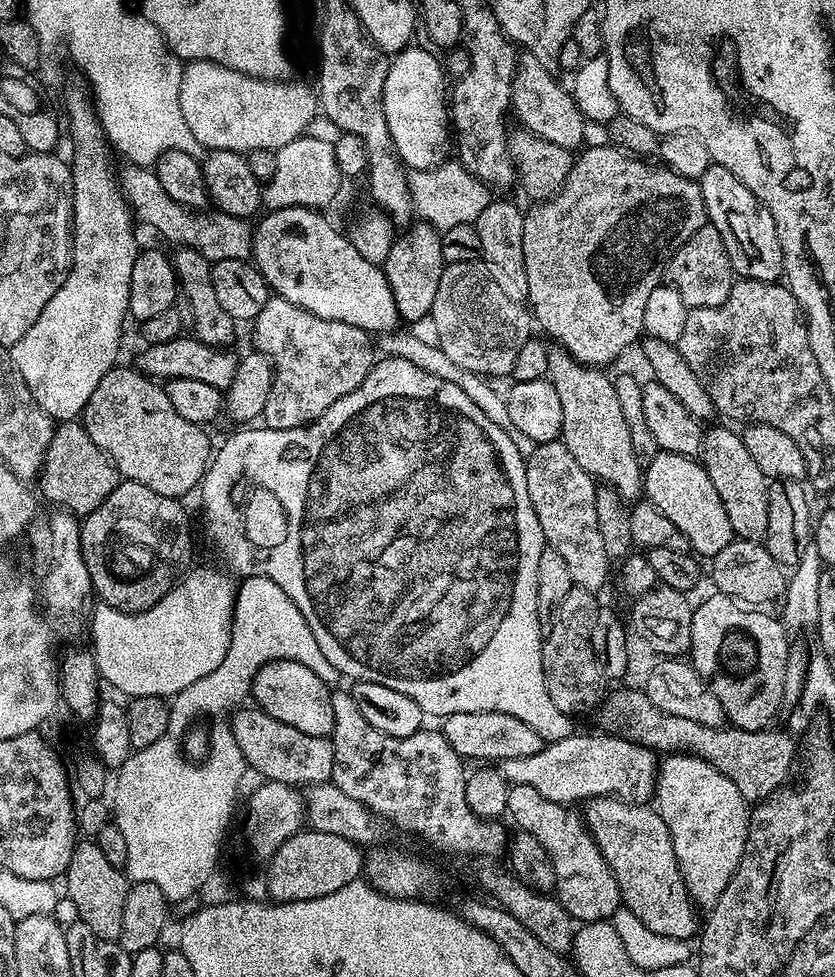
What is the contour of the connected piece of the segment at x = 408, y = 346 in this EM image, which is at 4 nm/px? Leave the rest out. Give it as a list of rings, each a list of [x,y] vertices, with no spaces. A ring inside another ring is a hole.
[[[393,330],[383,333],[378,340],[378,348],[384,356],[397,356],[398,358],[406,358],[406,362],[414,362],[414,366],[419,366],[421,370],[426,370],[430,374],[434,374],[438,378],[446,378],[446,382],[454,382],[464,393],[466,398],[470,398],[470,402],[474,402],[474,406],[478,406],[478,410],[482,410],[486,414],[486,418],[490,418],[490,422],[494,422],[502,430],[506,430],[510,434],[510,438],[514,442],[514,446],[518,446],[521,456],[527,458],[537,444],[530,438],[526,438],[522,434],[522,430],[518,430],[514,426],[514,422],[510,422],[510,410],[508,409],[505,397],[500,396],[491,388],[489,381],[483,376],[479,376],[477,372],[470,370],[462,370],[462,366],[458,366],[454,362],[450,362],[447,354],[441,350],[439,343],[433,342],[431,339],[423,340],[420,336],[415,336],[412,332],[400,332],[401,330]]]

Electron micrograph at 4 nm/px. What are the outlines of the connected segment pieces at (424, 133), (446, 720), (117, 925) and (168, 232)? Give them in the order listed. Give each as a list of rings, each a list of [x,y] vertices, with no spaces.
[[[409,46],[403,48],[401,52],[395,53],[389,62],[389,72],[386,74],[385,90],[384,90],[384,110],[386,114],[386,123],[389,126],[390,138],[393,139],[395,151],[399,153],[400,159],[409,169],[415,171],[426,171],[429,168],[436,168],[449,159],[448,142],[450,146],[450,104],[446,99],[446,88],[444,92],[444,80],[446,81],[446,73],[442,67],[441,61],[435,58],[433,51],[428,51],[423,46]]]
[[[471,712],[470,714],[450,714],[443,717],[442,731],[446,742],[465,761],[499,762],[510,758],[530,758],[530,754],[538,754],[545,746],[534,726],[522,722],[522,718],[514,718],[514,714],[501,712]]]
[[[94,842],[77,843],[70,858],[70,866],[62,877],[68,883],[66,894],[78,906],[79,923],[90,926],[98,938],[119,941],[122,934],[122,909],[126,906],[130,881],[119,868],[110,866],[109,860]]]
[[[125,163],[123,167],[124,169],[119,169],[118,172],[120,192],[124,196],[124,201],[128,203],[128,207],[132,209],[133,217],[139,223],[141,220],[146,227],[153,228],[162,239],[169,240],[172,246],[198,250],[198,254],[202,254],[213,262],[217,260],[248,260],[251,257],[254,228],[248,220],[231,216],[219,210],[197,210],[182,206],[178,202],[174,202],[174,198],[170,198],[170,194],[166,194],[162,182],[158,182],[155,171],[151,167],[129,163]]]

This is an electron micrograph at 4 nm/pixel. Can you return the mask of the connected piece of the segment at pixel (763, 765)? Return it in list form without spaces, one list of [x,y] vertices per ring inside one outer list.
[[[628,688],[625,692],[612,692],[609,691],[605,695],[602,703],[599,705],[598,713],[600,712],[600,724],[601,729],[607,730],[612,734],[619,734],[624,737],[625,740],[631,740],[634,744],[640,744],[643,748],[650,748],[653,752],[657,754],[691,754],[702,758],[706,762],[710,762],[710,766],[714,766],[714,770],[718,770],[722,774],[726,774],[726,778],[730,778],[730,782],[734,782],[734,786],[738,786],[738,790],[742,794],[742,798],[749,802],[759,802],[765,800],[767,796],[772,795],[772,793],[778,791],[779,788],[785,787],[789,783],[788,775],[792,772],[792,763],[795,765],[798,760],[798,744],[792,741],[792,736],[788,732],[779,732],[776,729],[776,726],[769,726],[767,728],[759,728],[758,730],[742,730],[741,728],[734,728],[731,726],[721,726],[718,728],[711,728],[710,726],[702,726],[701,723],[690,722],[687,718],[678,718],[672,714],[663,713],[662,710],[654,706],[650,702],[650,698],[647,697],[647,694],[644,690],[638,690],[635,692],[634,689]]]

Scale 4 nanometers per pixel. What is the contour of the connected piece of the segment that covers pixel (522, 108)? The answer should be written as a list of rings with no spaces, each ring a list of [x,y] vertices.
[[[521,51],[516,61],[516,77],[512,83],[511,111],[514,114],[516,112],[517,118],[525,124],[523,127],[529,133],[553,143],[554,146],[579,149],[585,143],[586,121],[571,91],[565,85],[563,88],[552,75],[542,62],[538,62],[538,58],[534,58],[534,54]]]

